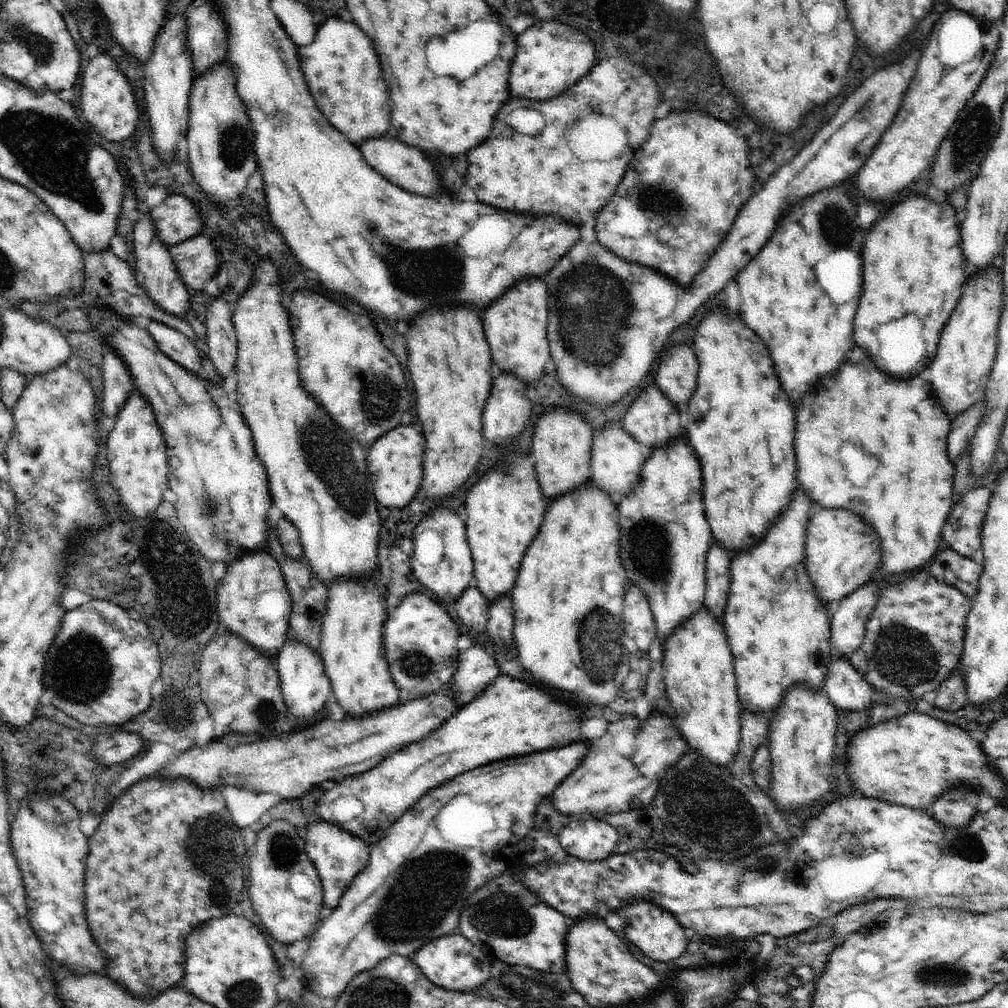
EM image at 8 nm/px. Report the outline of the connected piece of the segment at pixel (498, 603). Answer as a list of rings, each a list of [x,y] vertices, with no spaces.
[[[503,595],[489,604],[488,635],[492,642],[508,646],[512,642],[514,631],[514,612],[511,596]]]

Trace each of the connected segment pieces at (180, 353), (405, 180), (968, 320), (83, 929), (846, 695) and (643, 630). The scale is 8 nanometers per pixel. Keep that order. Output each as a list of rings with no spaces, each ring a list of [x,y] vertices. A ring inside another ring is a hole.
[[[157,320],[146,321],[145,329],[166,356],[198,375],[198,370],[203,367],[202,356],[196,344],[184,333]]]
[[[386,136],[376,140],[366,140],[358,148],[362,150],[364,160],[394,186],[400,186],[402,190],[408,190],[412,194],[424,194],[424,196],[436,196],[440,192],[440,180],[432,164],[426,160],[426,156],[418,148],[398,142],[398,138],[386,138]]]
[[[990,266],[978,272],[978,276],[968,278],[962,288],[962,300],[958,300],[958,306],[950,314],[950,320],[940,334],[938,352],[932,364],[920,374],[934,386],[940,404],[946,412],[950,412],[950,420],[954,420],[977,400],[985,398],[997,353],[997,332],[1004,295],[1002,270],[998,266]]]
[[[46,792],[44,796],[30,794],[20,800],[10,838],[24,876],[28,920],[42,940],[46,954],[72,968],[72,972],[90,974],[104,970],[104,956],[94,944],[86,921],[84,868],[90,844],[80,831],[78,812],[72,801],[68,802],[60,794],[52,794],[50,798]]]
[[[846,657],[831,658],[822,688],[840,709],[859,711],[871,707],[875,699],[876,690]]]
[[[632,584],[624,596],[624,626],[638,650],[648,652],[652,640],[657,637],[657,624],[648,604],[648,596],[642,588]]]

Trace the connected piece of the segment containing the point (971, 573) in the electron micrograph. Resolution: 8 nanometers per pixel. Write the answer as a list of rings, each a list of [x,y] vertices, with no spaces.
[[[948,546],[940,548],[930,566],[930,574],[935,579],[954,585],[971,599],[978,592],[978,578],[982,571],[982,562],[959,555]]]

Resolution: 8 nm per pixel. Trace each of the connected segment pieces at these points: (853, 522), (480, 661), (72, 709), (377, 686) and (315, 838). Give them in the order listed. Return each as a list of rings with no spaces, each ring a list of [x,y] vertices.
[[[818,510],[810,518],[805,544],[806,566],[821,599],[830,607],[866,584],[882,560],[880,536],[876,530],[852,510]]]
[[[474,643],[459,656],[456,675],[446,687],[446,694],[454,695],[460,704],[466,703],[466,700],[462,700],[466,694],[488,686],[498,676],[498,662],[488,654],[485,645]]]
[[[92,600],[64,616],[60,633],[46,656],[43,686],[45,690],[54,690],[52,704],[78,722],[94,728],[123,726],[150,708],[152,688],[160,678],[160,672],[162,660],[150,628],[144,622],[130,618],[128,610],[110,600]]]
[[[374,570],[370,576],[362,576],[362,580],[336,578],[328,588],[319,654],[338,703],[352,716],[383,711],[394,707],[399,700],[399,689],[389,670],[382,636],[388,610],[378,588],[380,578],[380,570]]]
[[[325,820],[312,821],[307,826],[308,834],[305,841],[305,852],[313,866],[322,878],[324,886],[324,904],[336,909],[338,900],[350,887],[350,882],[357,878],[356,874],[362,873],[362,868],[369,864],[371,846],[366,844],[360,836],[346,832],[340,826],[334,826]]]

